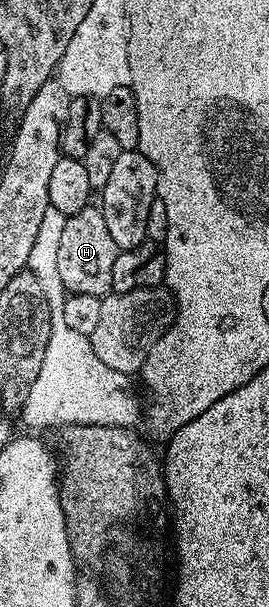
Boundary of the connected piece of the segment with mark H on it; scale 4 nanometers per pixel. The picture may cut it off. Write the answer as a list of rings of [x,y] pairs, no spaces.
[[[87,205],[76,213],[66,216],[64,230],[58,246],[57,268],[60,281],[72,295],[111,294],[112,264],[116,262],[119,250],[116,241],[108,234],[108,225],[104,222],[101,206]]]

